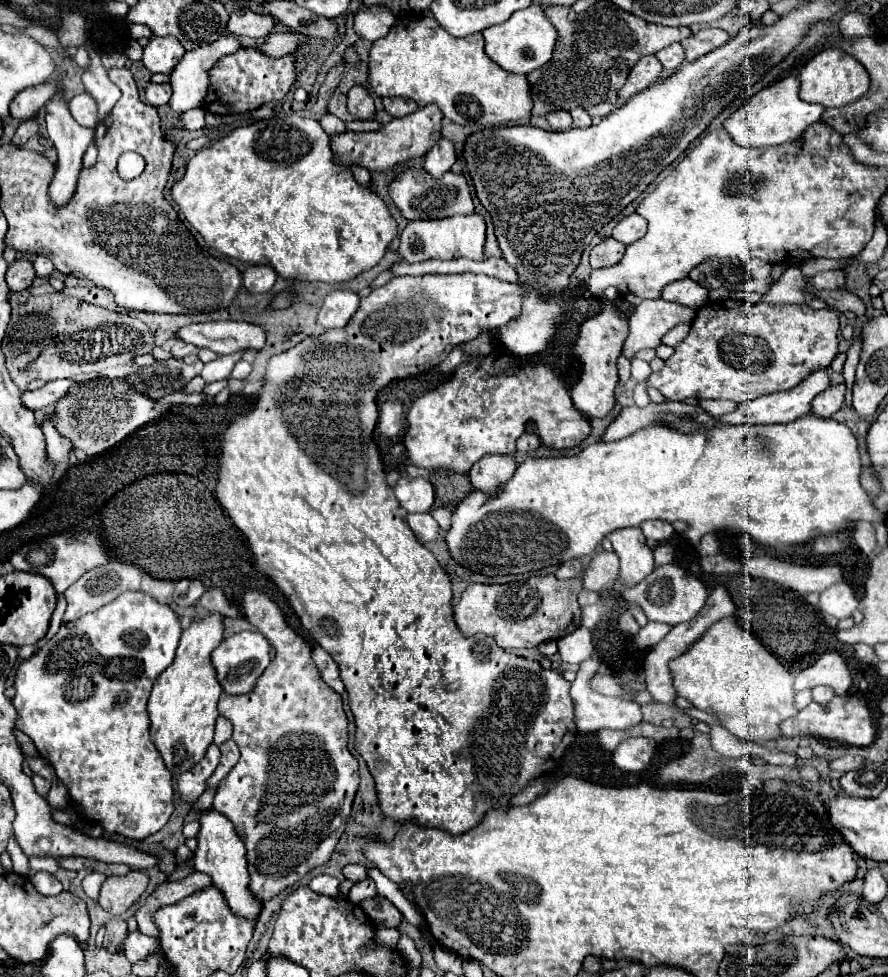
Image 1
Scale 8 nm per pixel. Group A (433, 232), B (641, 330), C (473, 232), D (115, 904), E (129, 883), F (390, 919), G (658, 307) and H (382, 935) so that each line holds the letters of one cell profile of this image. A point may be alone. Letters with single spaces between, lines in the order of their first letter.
A C
B G
D E
F
H

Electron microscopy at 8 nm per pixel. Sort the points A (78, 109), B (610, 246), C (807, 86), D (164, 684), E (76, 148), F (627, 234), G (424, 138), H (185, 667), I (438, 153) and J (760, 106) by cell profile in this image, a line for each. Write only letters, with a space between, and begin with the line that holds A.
A
B
C
D H
E
F
G
I
J

